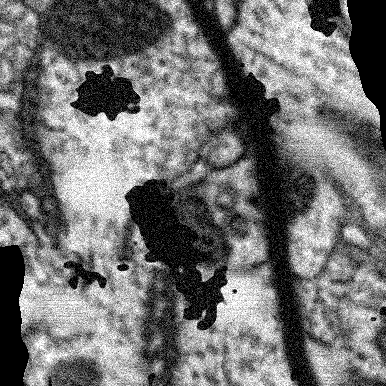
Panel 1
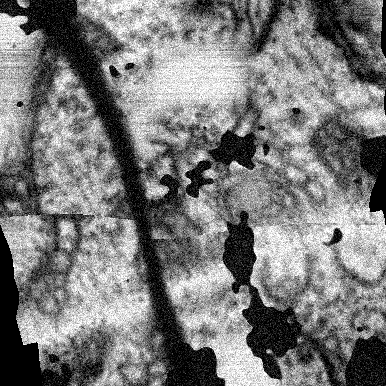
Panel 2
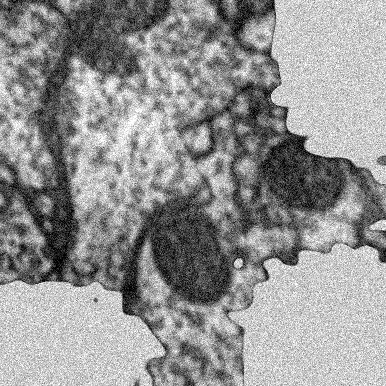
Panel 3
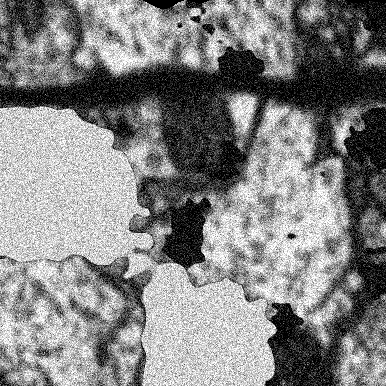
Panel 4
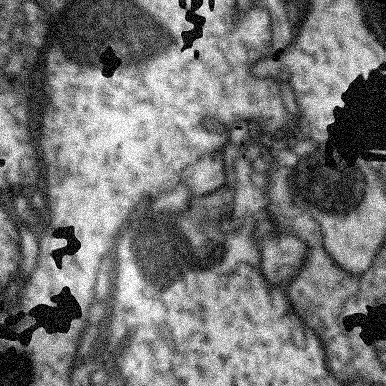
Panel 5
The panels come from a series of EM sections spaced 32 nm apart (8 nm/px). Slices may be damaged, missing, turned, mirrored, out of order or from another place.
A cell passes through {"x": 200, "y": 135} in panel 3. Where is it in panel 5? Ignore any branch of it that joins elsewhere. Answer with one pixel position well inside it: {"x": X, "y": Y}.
{"x": 205, "y": 177}

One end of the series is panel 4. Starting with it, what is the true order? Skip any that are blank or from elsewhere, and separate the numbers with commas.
4, 3, 1, 5, 2

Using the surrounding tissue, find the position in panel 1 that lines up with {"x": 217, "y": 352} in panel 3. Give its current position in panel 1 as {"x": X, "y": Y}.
{"x": 264, "y": 322}

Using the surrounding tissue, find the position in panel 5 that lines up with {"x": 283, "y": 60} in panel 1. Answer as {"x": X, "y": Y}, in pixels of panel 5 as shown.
{"x": 334, "y": 83}

